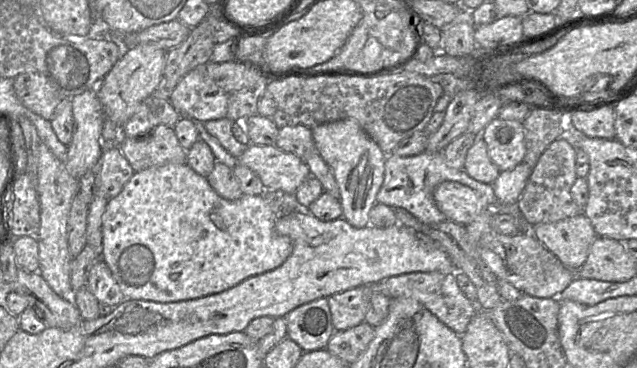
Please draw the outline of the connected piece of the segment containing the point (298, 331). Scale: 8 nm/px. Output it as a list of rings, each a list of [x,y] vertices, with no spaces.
[[[327,298],[301,305],[286,316],[287,337],[304,352],[326,349],[335,330]]]

